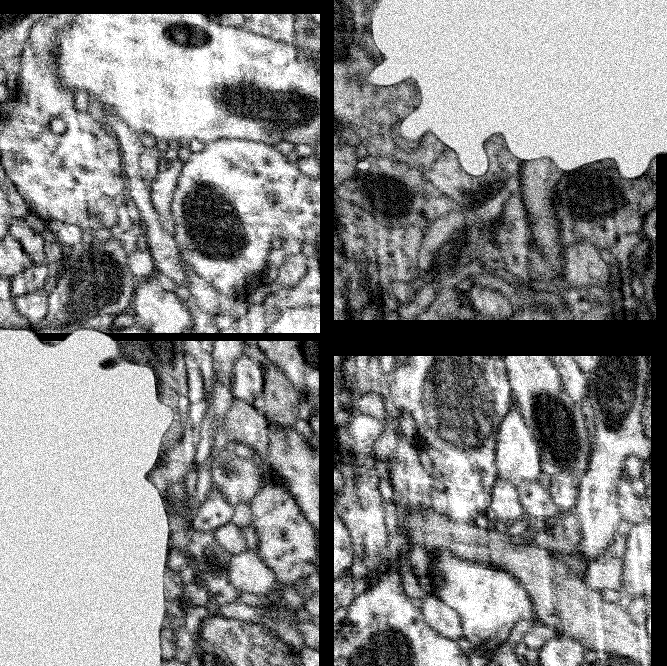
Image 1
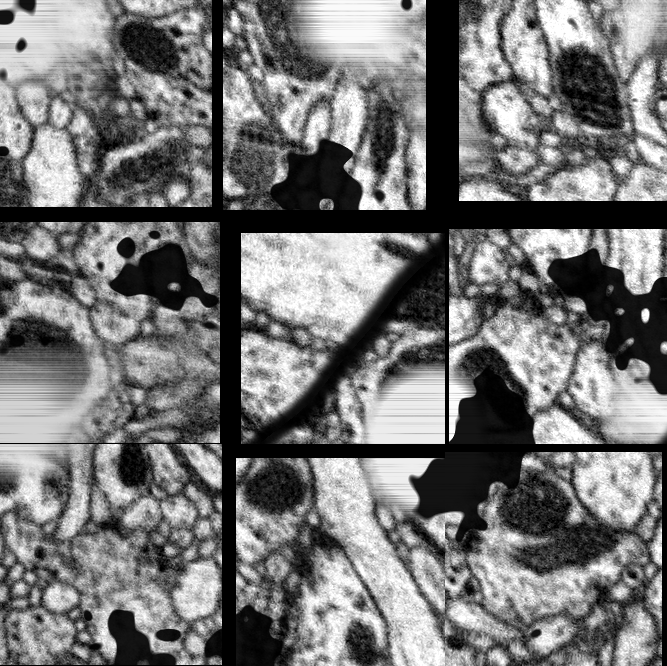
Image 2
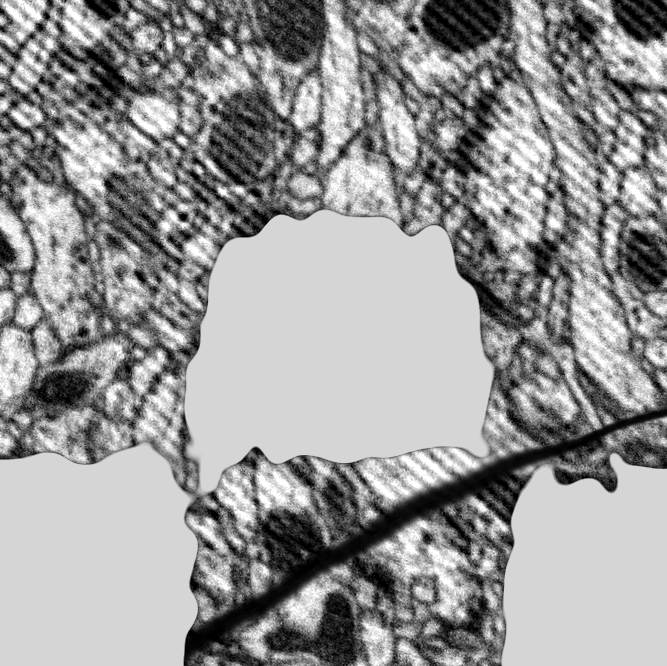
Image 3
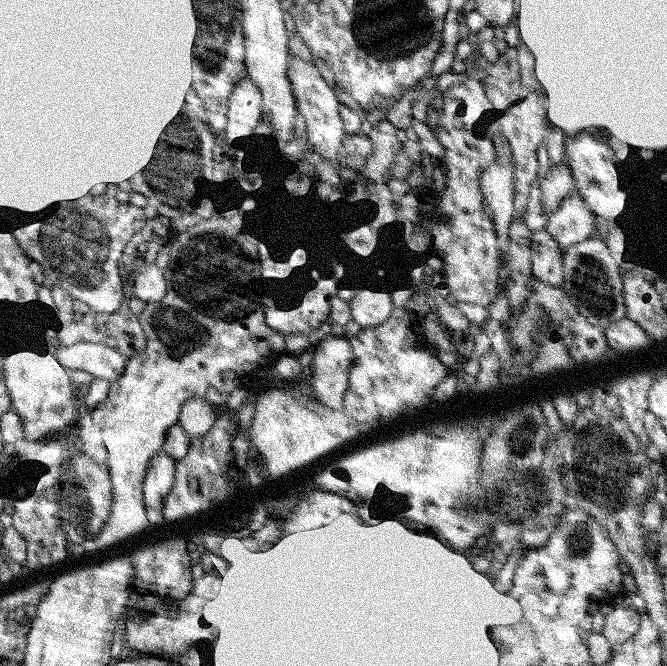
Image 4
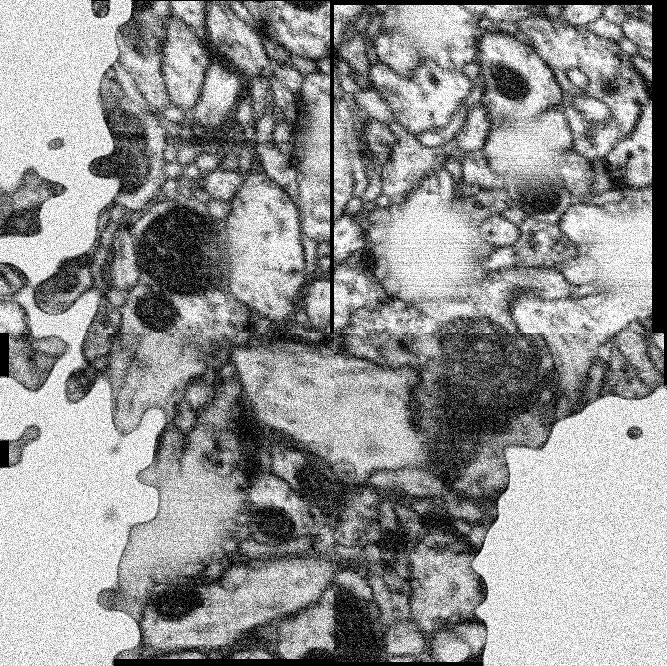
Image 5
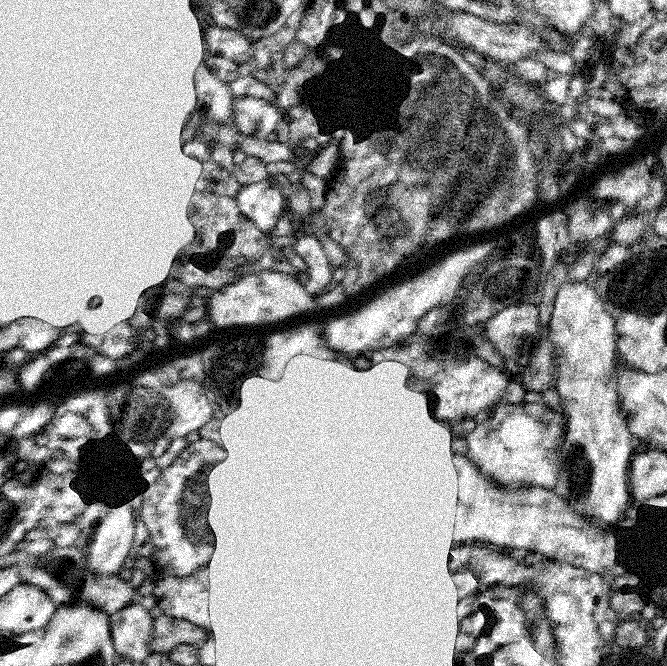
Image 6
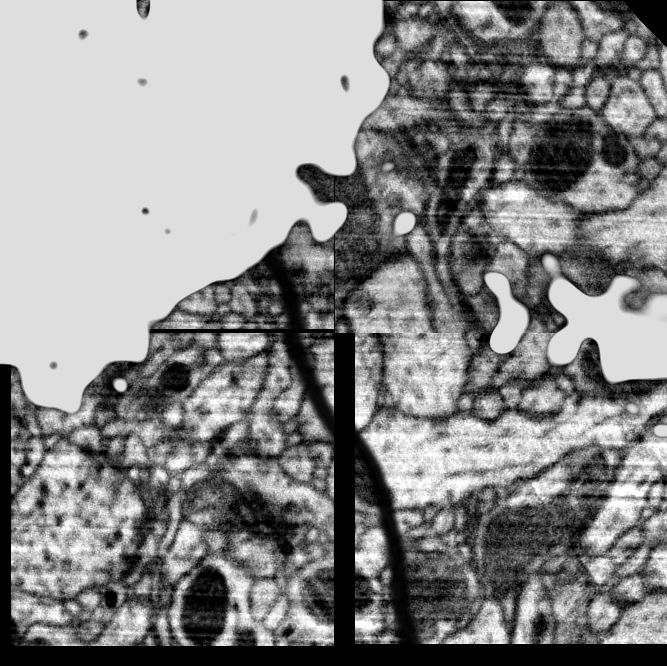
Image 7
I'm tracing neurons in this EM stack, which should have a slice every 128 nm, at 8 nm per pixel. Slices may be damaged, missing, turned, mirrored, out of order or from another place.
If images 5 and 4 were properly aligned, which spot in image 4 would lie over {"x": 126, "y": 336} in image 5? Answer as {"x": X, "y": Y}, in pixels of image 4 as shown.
{"x": 131, "y": 354}

